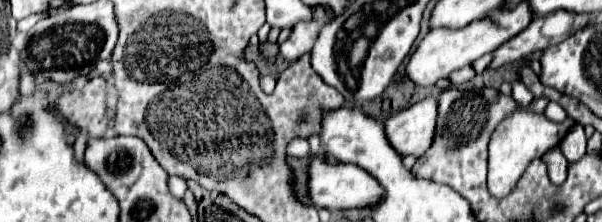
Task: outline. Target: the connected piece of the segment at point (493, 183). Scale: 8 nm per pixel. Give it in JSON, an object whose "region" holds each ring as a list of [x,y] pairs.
{"region":[[[517,110],[511,116],[507,116],[495,128],[495,134],[491,136],[491,142],[488,145],[487,188],[489,192],[495,194],[495,198],[505,198],[517,186],[529,162],[533,158],[543,156],[543,152],[549,150],[549,146],[557,146],[561,138],[567,134],[567,130],[571,128],[571,124],[573,124],[571,118],[567,118],[562,123],[554,123],[544,114],[533,114],[526,110]]]}

